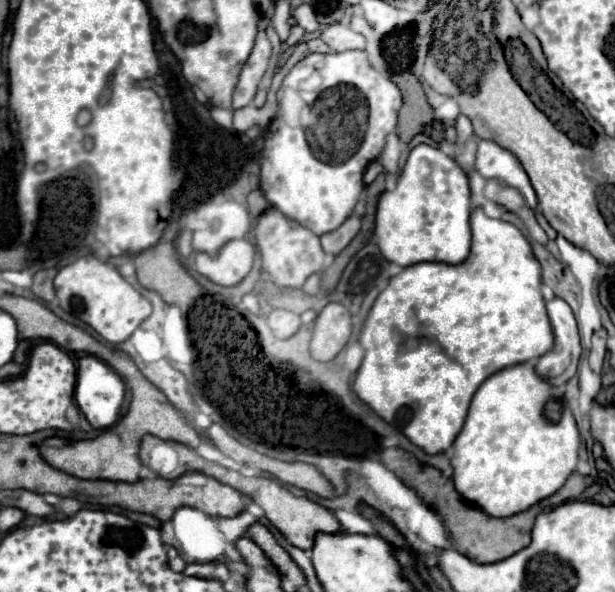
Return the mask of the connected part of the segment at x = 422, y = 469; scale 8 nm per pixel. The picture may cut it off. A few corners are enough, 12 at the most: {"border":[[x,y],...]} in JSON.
{"border":[[402,448],[384,466],[444,520],[452,548],[478,564],[530,544],[550,500],[510,518],[466,504],[452,480]]}

